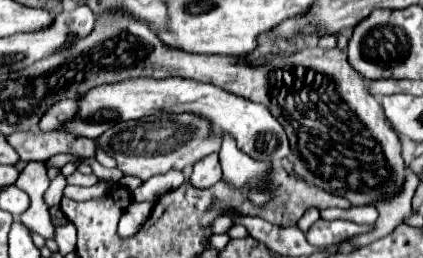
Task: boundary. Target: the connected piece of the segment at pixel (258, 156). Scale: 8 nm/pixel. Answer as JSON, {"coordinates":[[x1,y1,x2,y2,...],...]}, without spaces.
{"coordinates":[[134,78,134,80,124,80,118,84,104,84,98,88,92,88,82,100,78,102,78,118,70,124,64,126,64,130,76,134,76,136,86,136,86,138,98,138,104,134,112,124,122,122,122,120,138,120,142,116,152,116,158,112,194,112,200,114,208,120,212,120,218,128,234,136,238,148,248,154,254,160,262,162,280,162,290,154,290,144,288,136,282,128,282,124,270,114,270,110,264,104,250,102,242,96,230,94,214,84,204,84,196,80,186,80,186,78]]}

